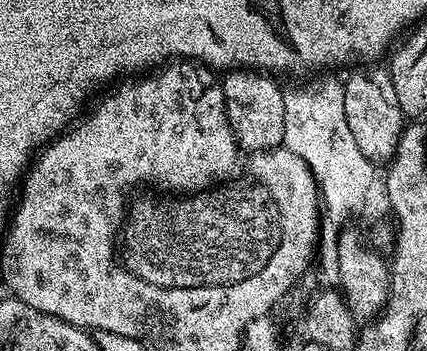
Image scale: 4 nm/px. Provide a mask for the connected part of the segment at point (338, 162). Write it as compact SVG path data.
M325 76L313 84L284 91L282 147L303 158L311 169L321 197L321 226L318 231L317 263L319 285L325 290L340 289L339 234L355 214L368 209L367 194L375 180L374 163L356 145L344 113L344 83Z

